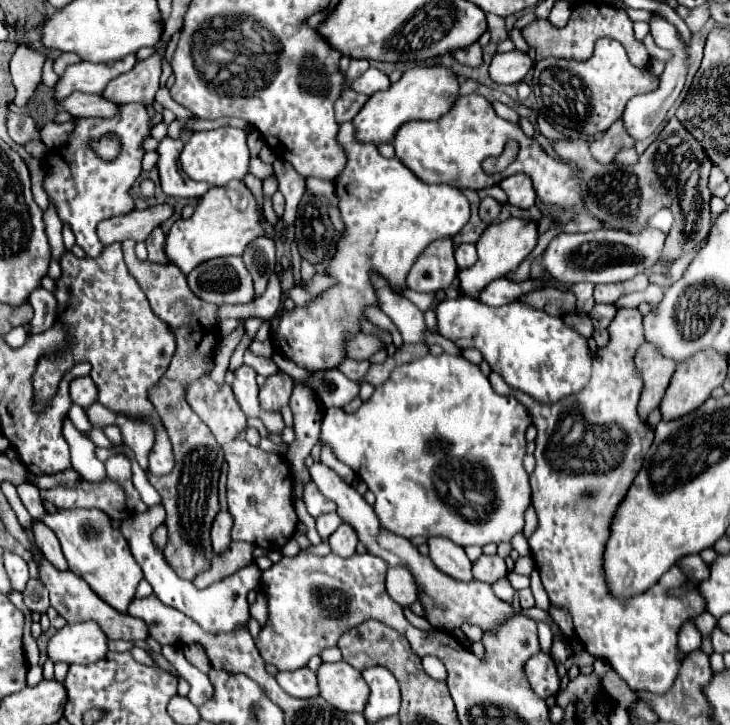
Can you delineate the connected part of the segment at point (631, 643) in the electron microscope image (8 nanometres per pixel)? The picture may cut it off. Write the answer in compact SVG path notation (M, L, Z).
M621 309L617 311L617 317L613 319L609 327L609 345L599 349L597 353L589 351L589 357L593 361L593 375L579 393L573 393L565 399L559 399L557 403L543 405L535 401L531 395L517 391L509 387L497 371L489 373L489 381L497 393L511 393L529 409L533 417L533 425L537 427L537 449L535 459L537 467L529 475L531 489L533 489L533 507L539 517L539 525L533 531L533 535L527 539L535 565L541 573L541 583L551 599L553 605L565 607L573 615L575 623L575 635L581 641L581 645L595 657L605 659L611 663L611 667L629 683L633 691L649 691L655 695L665 695L677 675L683 661L683 653L677 645L677 633L681 625L689 619L695 619L697 615L705 613L705 599L699 593L699 587L693 587L683 597L667 597L667 589L681 587L689 581L689 577L674 565L669 570L669 581L657 581L651 589L629 597L627 601L619 601L611 589L607 587L605 575L603 575L603 553L607 539L611 535L611 521L625 499L635 475L639 473L643 459L653 443L655 431L639 417L637 403L643 389L643 379L635 369L635 351L645 341L643 335L643 315L637 309Z

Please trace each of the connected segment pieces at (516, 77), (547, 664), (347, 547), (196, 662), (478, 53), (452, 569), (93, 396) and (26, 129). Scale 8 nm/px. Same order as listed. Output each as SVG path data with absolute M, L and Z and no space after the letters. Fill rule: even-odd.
M509 51L509 53L497 53L489 65L489 75L495 83L511 85L521 83L529 69L533 67L533 59L523 51Z
M539 651L537 655L533 655L533 659L529 659L529 663L525 665L525 673L527 673L527 679L533 687L533 691L541 699L557 695L561 681L559 681L555 663L553 663L549 653Z
M341 523L341 527L329 537L329 545L331 545L331 551L333 551L335 555L349 557L349 555L355 553L357 533L355 533L353 527L349 527L347 523Z
M193 645L193 647L183 647L181 651L183 651L185 659L187 659L187 661L189 661L193 667L197 667L199 671L207 671L209 663L207 663L207 655L205 655L203 647Z
M473 43L471 47L463 47L453 51L453 57L461 63L461 65L469 65L469 67L481 67L483 65L483 51L479 43Z
M441 537L429 539L429 557L435 563L435 567L439 567L445 575L465 583L473 579L471 561L465 555L465 549L457 547L453 541Z
M79 377L79 379L71 381L69 395L75 405L87 409L89 405L93 405L97 401L97 387L91 377Z
M9 113L7 115L7 133L19 145L25 145L31 139L39 139L39 131L37 131L33 119L25 113Z

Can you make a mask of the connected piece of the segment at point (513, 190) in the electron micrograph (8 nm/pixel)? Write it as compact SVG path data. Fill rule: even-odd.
M515 173L511 177L505 177L499 185L507 193L507 203L511 205L529 209L535 203L535 189L533 189L533 181L529 179L529 175Z

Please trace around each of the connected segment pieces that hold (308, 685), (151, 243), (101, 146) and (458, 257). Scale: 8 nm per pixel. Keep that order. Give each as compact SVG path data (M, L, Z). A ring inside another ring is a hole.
M307 667L295 669L295 671L279 671L275 679L283 687L283 691L289 693L291 697L317 697L319 695L317 677Z
M161 229L153 231L153 235L149 235L145 245L147 245L147 251L149 251L149 261L153 261L153 263L169 263L167 255L165 255L165 235L163 235Z
M101 139L93 143L93 147L97 147L97 155L103 155L103 159L113 159L117 153L117 143L113 143L113 139Z
M459 245L457 251L455 251L455 261L459 265L459 269L467 269L471 265L477 263L477 251L475 251L475 245Z

